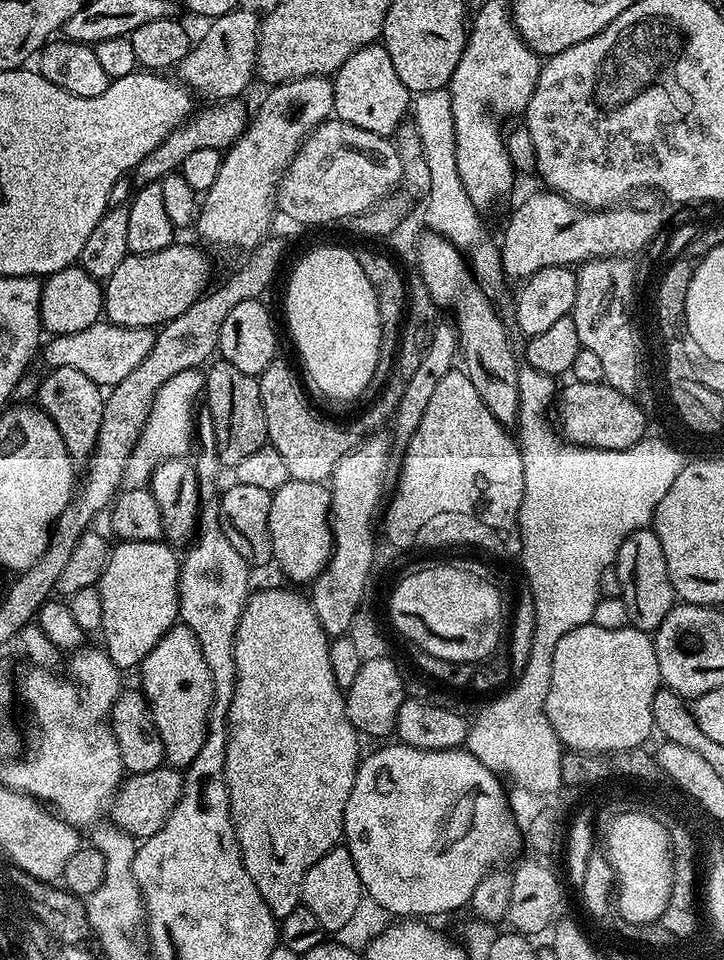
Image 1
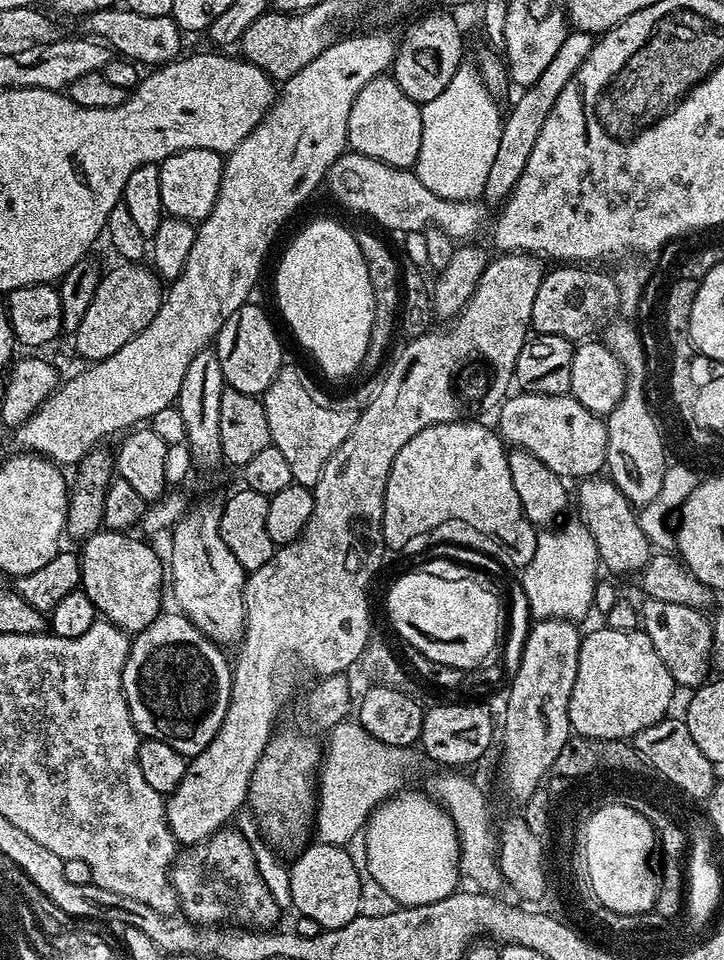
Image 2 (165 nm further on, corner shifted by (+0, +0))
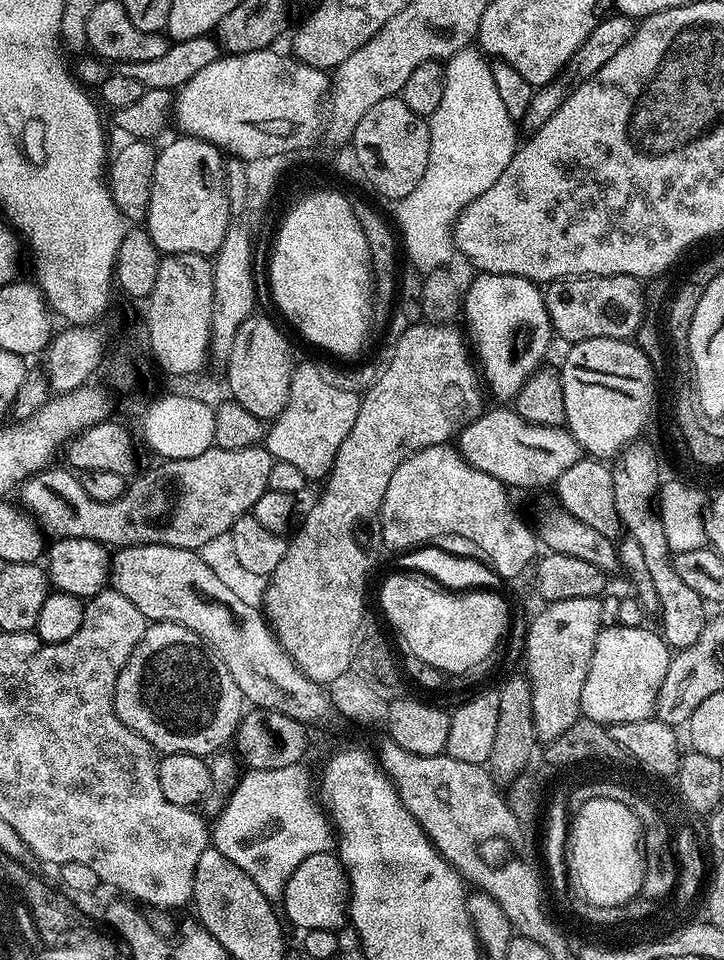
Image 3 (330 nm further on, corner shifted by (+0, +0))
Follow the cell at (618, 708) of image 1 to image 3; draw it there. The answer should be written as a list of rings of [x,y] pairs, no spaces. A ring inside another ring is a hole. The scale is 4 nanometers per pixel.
[[[601,628],[586,686],[582,686],[580,710],[583,719],[605,726],[649,719],[656,711],[658,690],[666,678],[670,649],[659,631],[643,628]]]

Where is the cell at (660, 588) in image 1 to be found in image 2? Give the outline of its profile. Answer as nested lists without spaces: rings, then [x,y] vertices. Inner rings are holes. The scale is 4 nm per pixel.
[[[584,478],[579,481],[580,489],[575,489],[574,500],[580,503],[580,516],[585,528],[594,538],[596,555],[612,572],[639,573],[650,555],[648,533],[642,530],[637,509],[618,490],[611,479]]]

